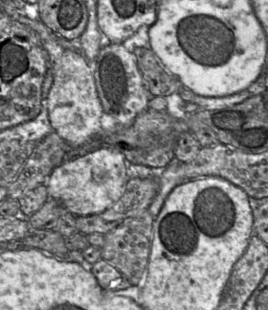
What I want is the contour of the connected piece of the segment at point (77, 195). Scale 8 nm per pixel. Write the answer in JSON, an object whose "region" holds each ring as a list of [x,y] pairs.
{"region":[[[99,148],[56,166],[46,181],[46,187],[49,198],[59,202],[75,216],[87,216],[104,212],[117,202],[124,194],[128,180],[128,168],[125,156],[115,149]]]}

